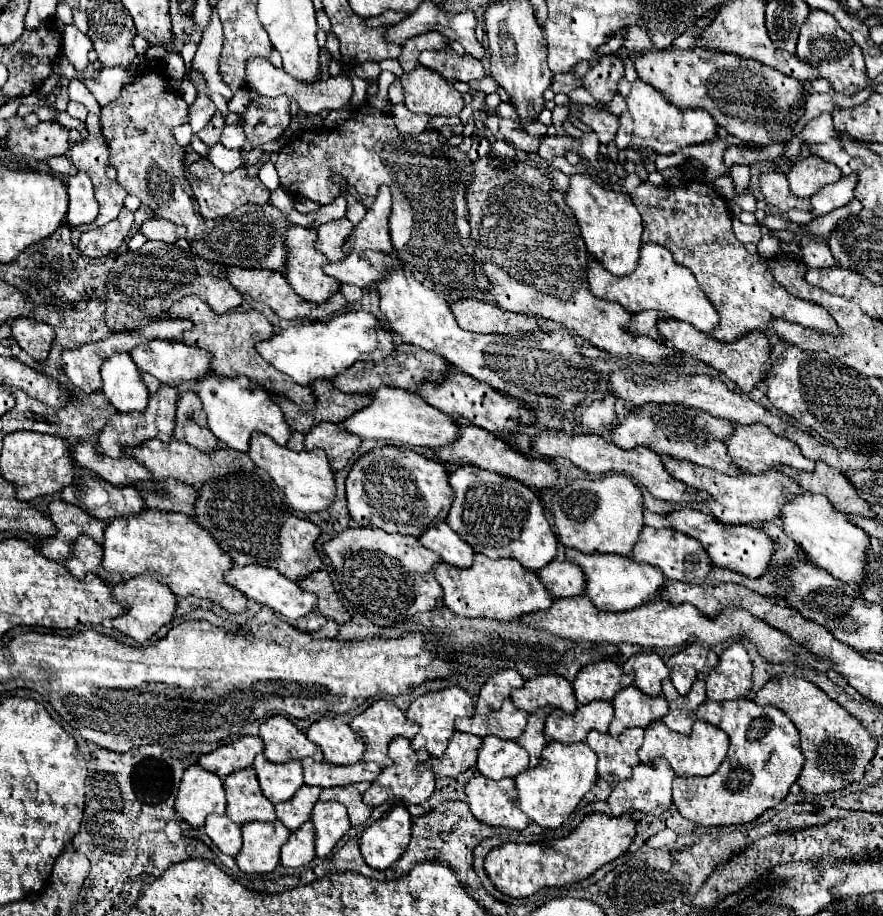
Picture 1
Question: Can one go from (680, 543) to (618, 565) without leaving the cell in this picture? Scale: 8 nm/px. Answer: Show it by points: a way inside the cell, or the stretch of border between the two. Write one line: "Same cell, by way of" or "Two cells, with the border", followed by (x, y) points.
Two cells, with the border (631, 557), (636, 562), (660, 567), (667, 581)

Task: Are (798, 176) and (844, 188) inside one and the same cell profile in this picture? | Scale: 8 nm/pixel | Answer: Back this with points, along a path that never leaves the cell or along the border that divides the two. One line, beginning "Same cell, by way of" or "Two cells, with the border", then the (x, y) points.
Two cells, with the border (811, 199), (822, 188), (838, 182), (843, 175)

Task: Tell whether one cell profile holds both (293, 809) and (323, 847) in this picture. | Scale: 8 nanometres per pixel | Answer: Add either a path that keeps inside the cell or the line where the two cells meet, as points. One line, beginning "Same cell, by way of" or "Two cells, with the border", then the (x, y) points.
Two cells, with the border (311, 821), (311, 813), (313, 812), (316, 802), (319, 801)

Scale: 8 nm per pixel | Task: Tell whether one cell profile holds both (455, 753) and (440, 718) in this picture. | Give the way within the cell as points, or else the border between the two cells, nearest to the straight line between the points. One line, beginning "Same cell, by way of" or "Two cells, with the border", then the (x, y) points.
Two cells, with the border (430, 757), (442, 757), (442, 754), (446, 751), (446, 748), (448, 747), (450, 738), (454, 735), (454, 732), (456, 731)

